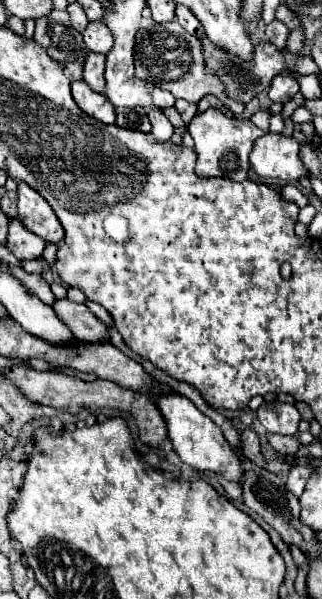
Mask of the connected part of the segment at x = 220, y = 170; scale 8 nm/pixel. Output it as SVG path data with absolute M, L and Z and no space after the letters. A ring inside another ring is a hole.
M208 108L206 112L196 114L192 118L192 122L188 124L188 132L192 134L192 138L196 142L196 148L194 148L198 154L196 174L202 178L226 176L236 182L242 182L248 178L248 170L250 170L248 154L252 150L254 140L264 134L248 118L238 118L238 116L228 118L218 108Z

